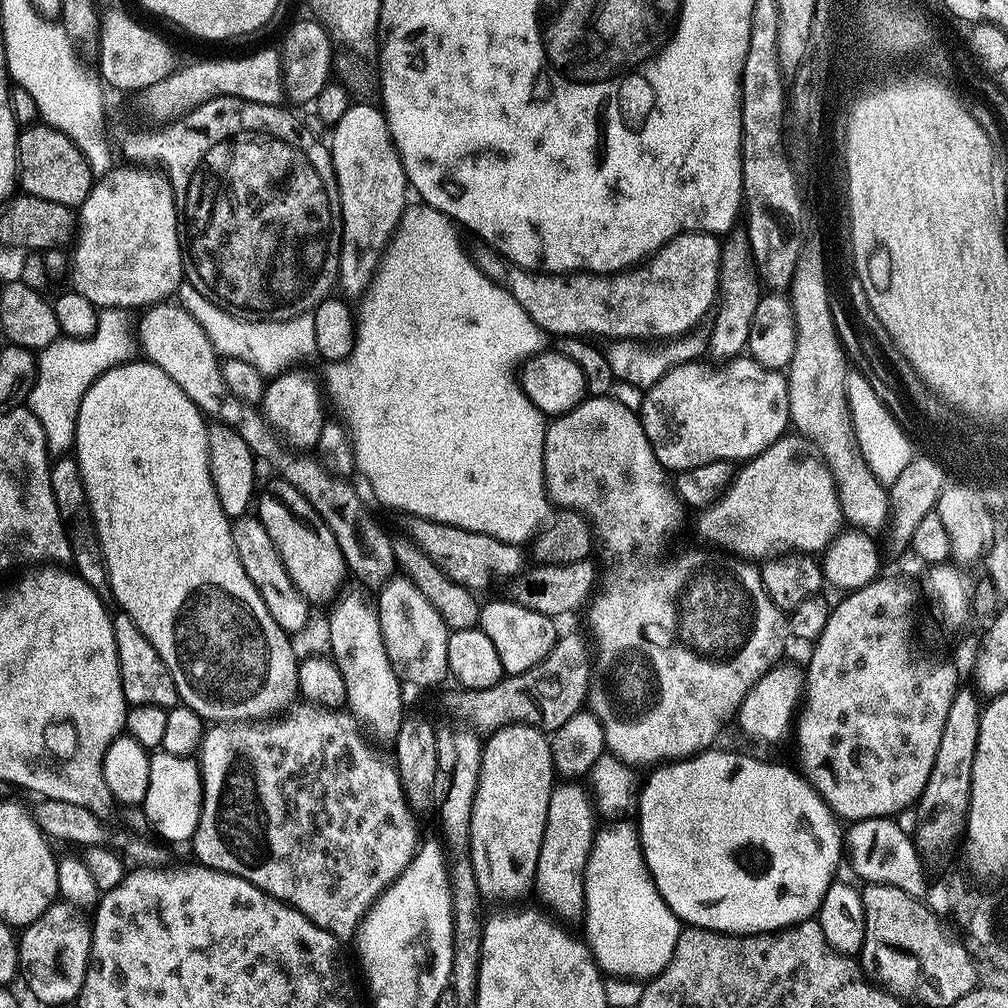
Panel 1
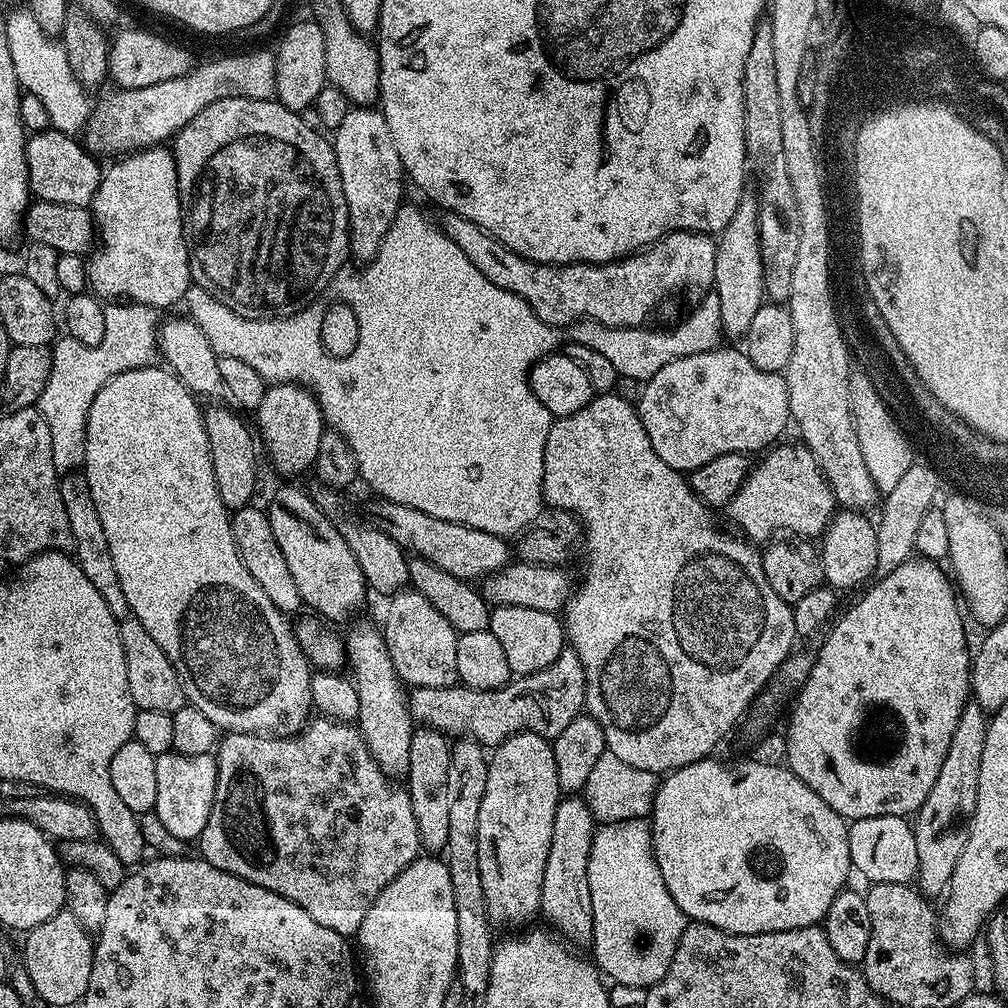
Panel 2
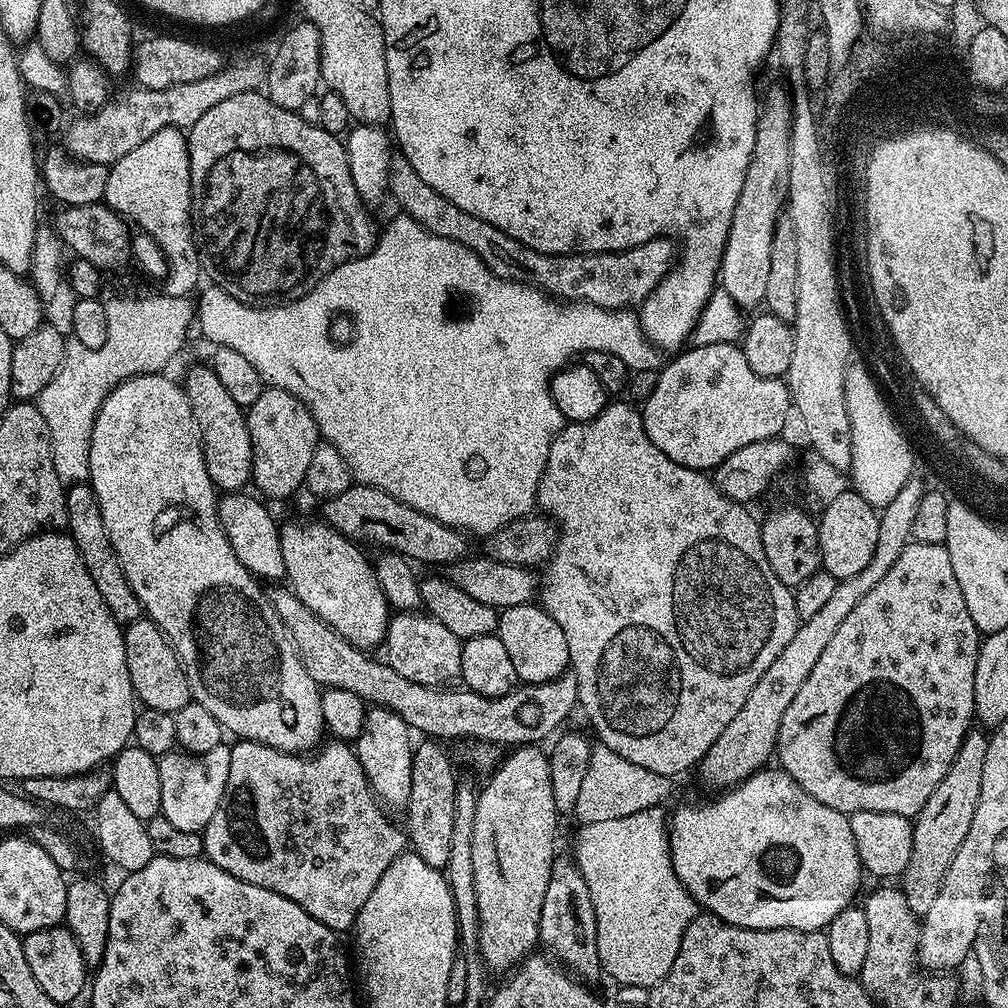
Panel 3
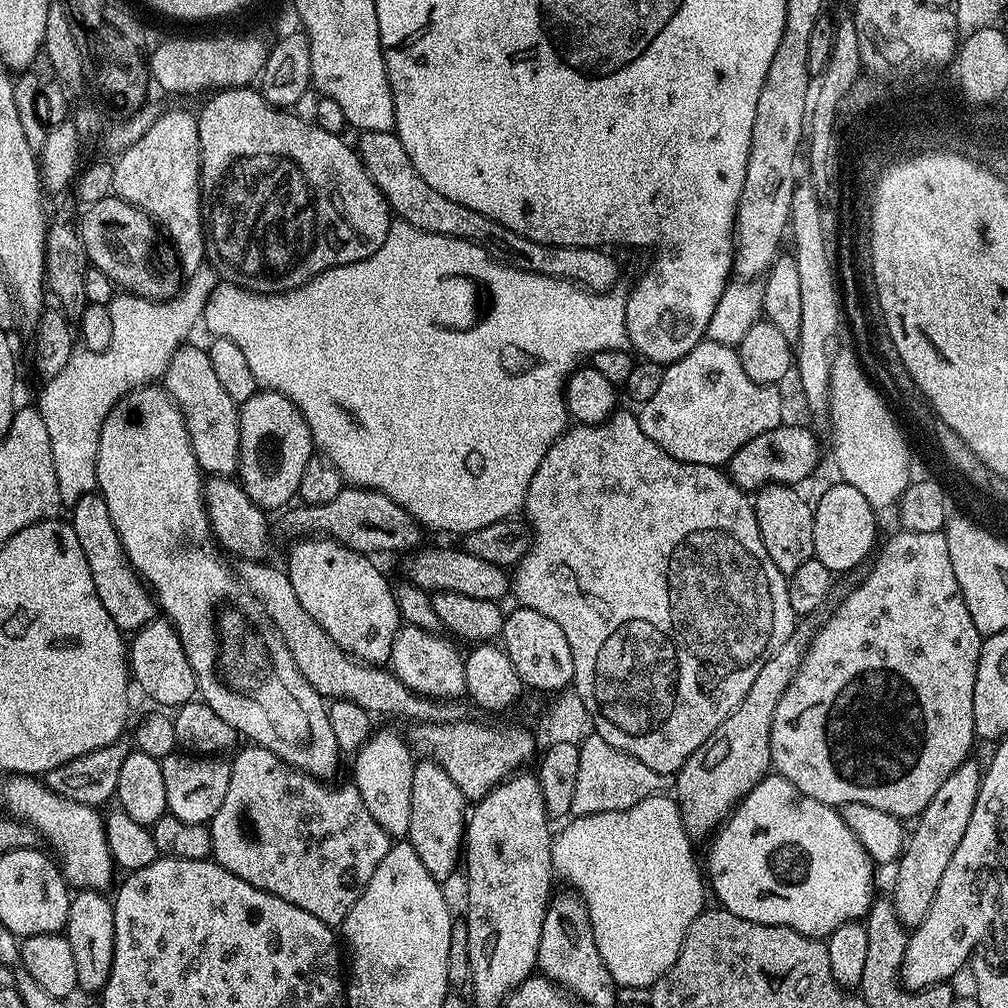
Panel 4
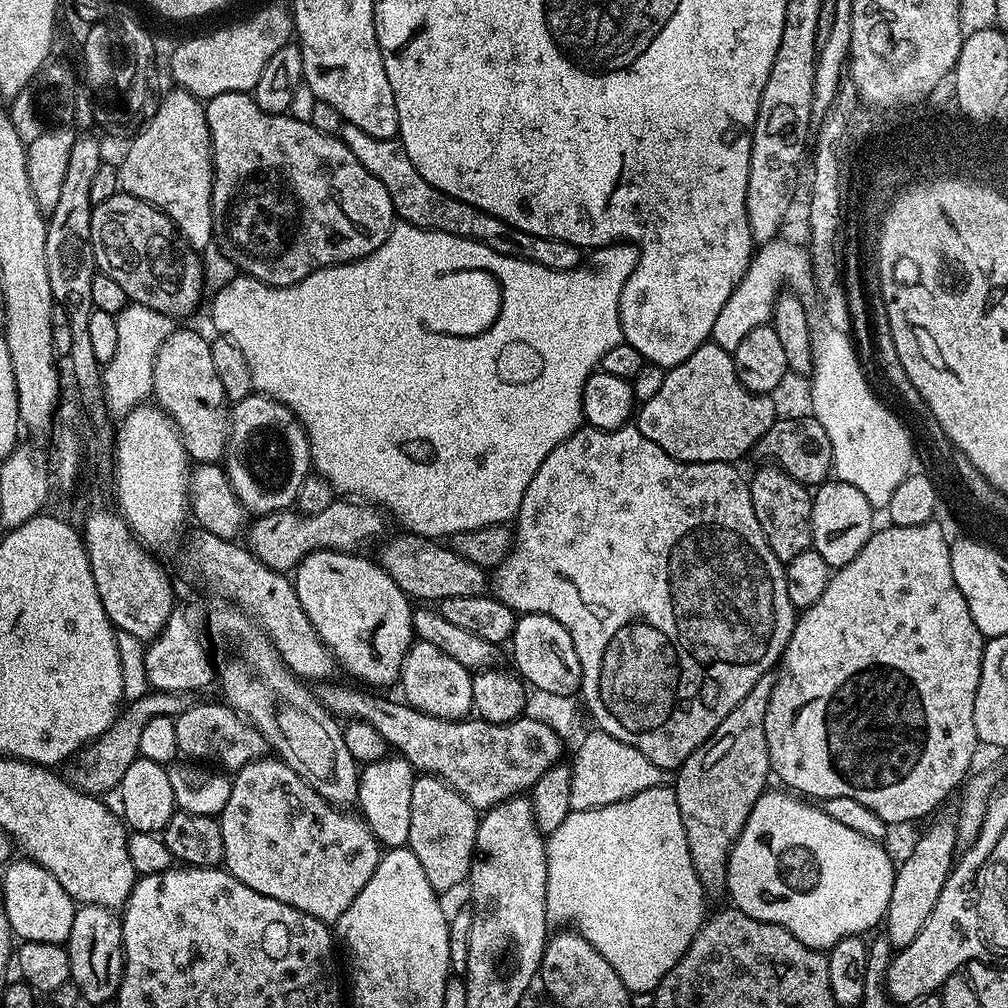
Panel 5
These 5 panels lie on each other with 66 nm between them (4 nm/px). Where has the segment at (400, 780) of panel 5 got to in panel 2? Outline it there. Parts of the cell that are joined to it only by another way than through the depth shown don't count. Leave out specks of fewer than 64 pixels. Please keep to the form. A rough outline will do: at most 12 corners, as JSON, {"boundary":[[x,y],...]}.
{"boundary":[[383,631],[343,637],[358,731],[384,775],[408,770],[414,731]]}

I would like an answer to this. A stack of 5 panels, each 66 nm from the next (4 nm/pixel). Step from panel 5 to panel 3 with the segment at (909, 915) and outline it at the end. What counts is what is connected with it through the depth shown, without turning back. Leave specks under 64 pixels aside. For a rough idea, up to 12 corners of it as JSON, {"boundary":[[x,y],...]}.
{"boundary":[[968,731],[914,817],[902,891],[921,918],[974,819],[989,740]]}

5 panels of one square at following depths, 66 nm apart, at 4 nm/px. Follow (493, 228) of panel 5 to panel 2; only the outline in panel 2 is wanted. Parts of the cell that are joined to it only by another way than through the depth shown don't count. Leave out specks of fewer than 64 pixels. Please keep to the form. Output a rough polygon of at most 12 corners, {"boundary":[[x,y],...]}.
{"boundary":[[470,218],[451,240],[543,324],[635,328],[713,287],[716,240],[670,232],[610,264],[536,264]]}

